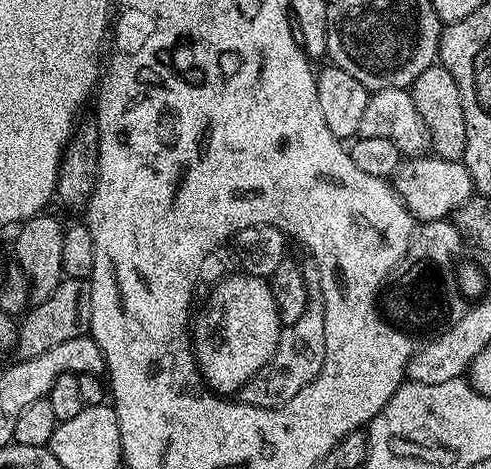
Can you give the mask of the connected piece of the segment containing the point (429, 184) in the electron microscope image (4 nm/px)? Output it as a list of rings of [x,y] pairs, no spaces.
[[[411,157],[393,175],[393,186],[399,200],[405,204],[416,220],[428,223],[454,216],[475,191],[467,167],[462,161],[430,157]]]

